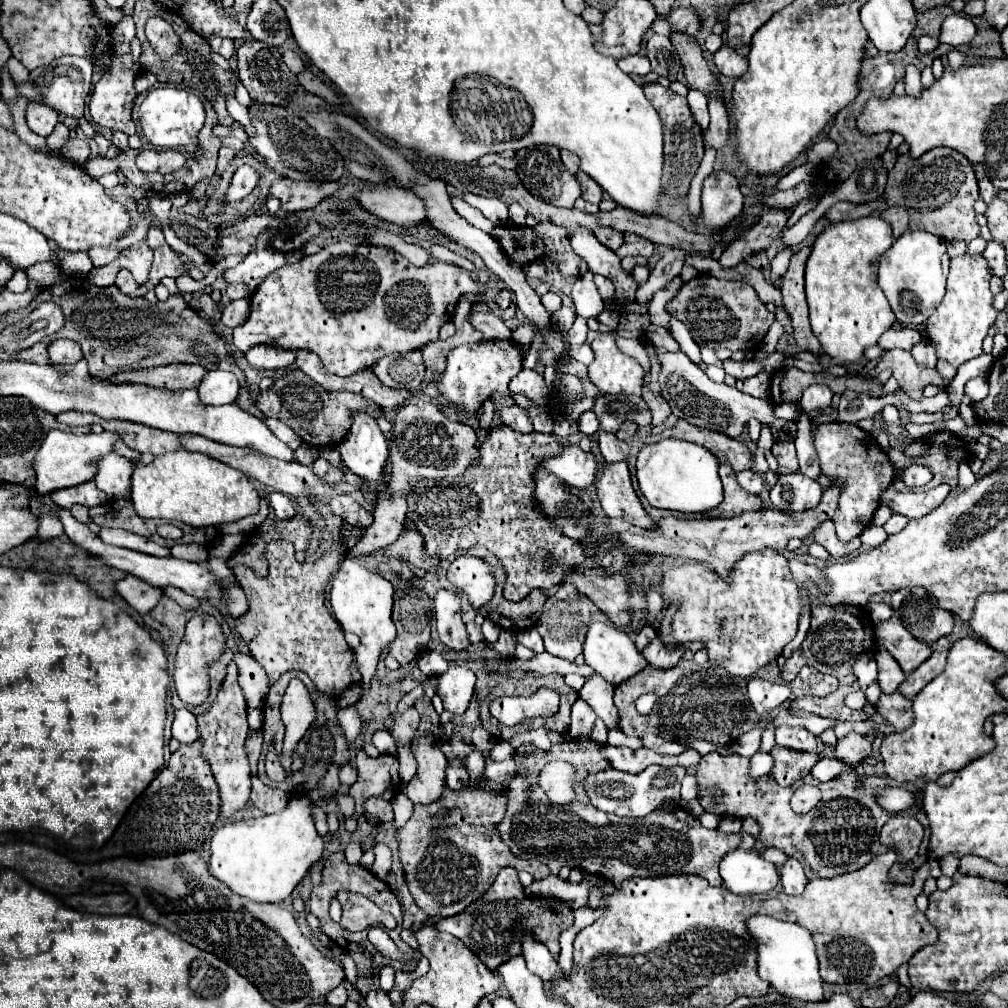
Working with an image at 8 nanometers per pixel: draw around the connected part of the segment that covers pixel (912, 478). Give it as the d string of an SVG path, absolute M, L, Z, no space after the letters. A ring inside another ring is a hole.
M829 422L829 424L821 424L817 430L815 430L815 448L817 448L817 456L819 456L819 464L821 464L821 474L825 474L829 480L831 480L831 486L837 486L839 488L839 504L837 504L837 510L835 510L835 516L831 518L833 524L835 524L835 530L837 530L837 536L839 540L851 540L855 536L859 536L863 532L863 528L867 528L873 520L873 514L875 510L879 508L879 496L881 492L897 478L901 476L901 480L909 486L909 488L919 488L919 486L925 486L927 482L931 482L933 478L933 472L923 466L923 464L909 464L907 468L903 470L897 470L893 466L893 462L889 460L889 456L881 450L881 446L877 444L877 440L863 432L859 426L853 426L853 424L839 424L839 422Z

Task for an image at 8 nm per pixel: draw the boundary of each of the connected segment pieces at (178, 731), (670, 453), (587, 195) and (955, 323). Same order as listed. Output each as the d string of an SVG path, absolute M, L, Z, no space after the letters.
M181 708L175 710L175 720L173 720L173 738L177 738L181 744L191 744L193 740L197 740L199 732L197 732L197 720L193 716L193 712Z
M673 438L645 446L637 458L637 480L641 494L651 506L675 512L697 514L719 506L723 502L723 488L717 470L719 462L709 450Z
M577 172L575 174L579 184L581 184L581 196L587 200L587 202L593 202L593 204L599 204L601 202L601 196L603 196L603 190L599 188L599 184L595 180L591 180L585 172Z
M963 254L951 258L951 270L947 278L947 294L937 310L927 318L925 332L931 334L931 344L935 346L937 358L947 360L953 368L959 368L967 360L983 354L981 342L989 328L995 324L999 310L993 308L993 292L989 290L991 270L985 256Z

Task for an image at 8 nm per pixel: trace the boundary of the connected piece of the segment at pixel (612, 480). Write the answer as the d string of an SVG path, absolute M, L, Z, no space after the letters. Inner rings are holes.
M627 460L605 466L601 476L595 480L595 488L607 516L625 518L641 528L649 528L649 524L653 524L631 486Z

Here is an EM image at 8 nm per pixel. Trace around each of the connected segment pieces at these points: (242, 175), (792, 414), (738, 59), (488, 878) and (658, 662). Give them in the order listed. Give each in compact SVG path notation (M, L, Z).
M241 166L235 170L227 190L225 190L225 202L235 202L235 200L243 200L257 184L259 174L255 172L255 168L251 166Z
M777 404L777 406L773 406L773 414L775 414L775 418L797 420L797 416L801 412L795 412L795 404Z
M723 46L715 52L715 66L723 76L741 78L747 72L747 58L737 54L731 46Z
M445 786L439 800L427 806L415 804L413 816L403 828L395 830L395 838L399 842L399 860L405 870L409 892L425 914L449 918L463 912L489 890L503 866L527 870L535 880L543 880L551 874L539 860L515 856L501 840L497 826L505 810L507 798L503 792L489 794L479 786L467 786L463 790Z
M657 638L653 642L649 642L649 646L643 650L643 656L645 656L647 664L651 664L659 670L673 668L681 660L681 654L683 654L683 648L673 648L671 650L667 644L663 644Z

